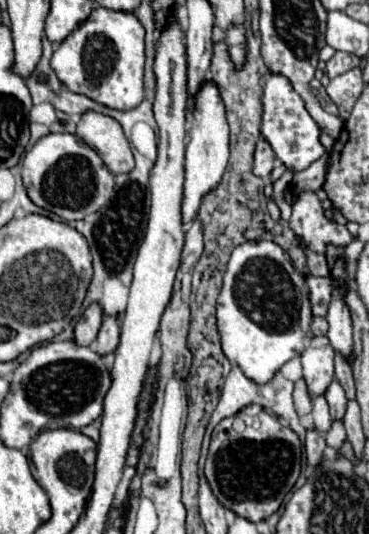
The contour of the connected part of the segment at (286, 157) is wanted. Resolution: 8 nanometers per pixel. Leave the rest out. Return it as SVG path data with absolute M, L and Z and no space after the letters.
M269 75L263 87L263 117L261 117L261 135L271 143L275 155L293 171L303 171L315 159L325 153L325 147L319 141L319 127L313 123L311 115L305 111L303 99L293 91L289 79L283 75Z

